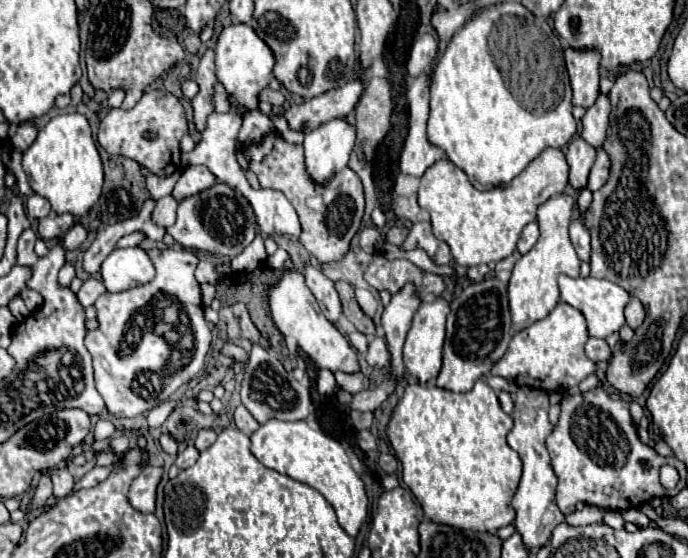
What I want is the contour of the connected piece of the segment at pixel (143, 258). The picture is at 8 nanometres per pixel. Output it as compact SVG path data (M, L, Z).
M141 247L115 249L101 265L101 277L109 293L127 291L153 279L155 267L149 253Z

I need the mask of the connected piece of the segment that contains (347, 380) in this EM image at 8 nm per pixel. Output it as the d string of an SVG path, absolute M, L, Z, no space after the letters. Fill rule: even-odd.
M337 373L335 375L339 387L343 391L347 391L349 395L357 395L359 391L367 389L369 387L369 379L363 375L363 373L353 373L353 375L347 375L347 373Z

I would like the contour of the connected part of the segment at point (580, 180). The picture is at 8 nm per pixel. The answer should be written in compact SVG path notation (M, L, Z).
M573 137L571 143L567 145L567 163L571 167L571 173L569 173L569 183L573 187L585 187L587 185L587 177L589 177L589 171L595 163L595 147L585 143L585 139L581 137Z

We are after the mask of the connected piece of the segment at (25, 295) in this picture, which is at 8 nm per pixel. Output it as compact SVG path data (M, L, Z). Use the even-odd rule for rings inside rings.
M23 289L19 295L21 295L21 299L25 301L25 305L27 305L29 311L35 311L35 309L41 307L41 303L43 303L43 297L41 297L37 291L33 291L33 289Z

